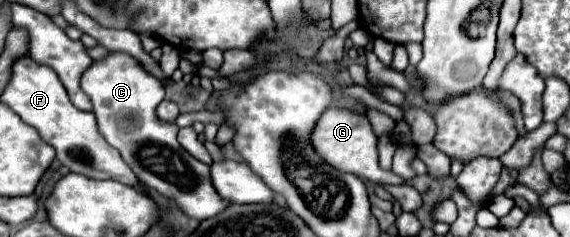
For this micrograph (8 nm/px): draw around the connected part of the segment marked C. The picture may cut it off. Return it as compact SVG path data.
M110 51L104 59L92 61L92 65L82 73L80 87L92 101L92 113L96 115L102 137L120 151L126 165L144 185L154 187L166 199L176 203L188 217L198 221L210 219L226 209L228 203L218 197L212 187L210 167L190 157L190 153L178 145L178 127L174 123L164 123L156 117L156 107L164 99L164 85L134 57Z

